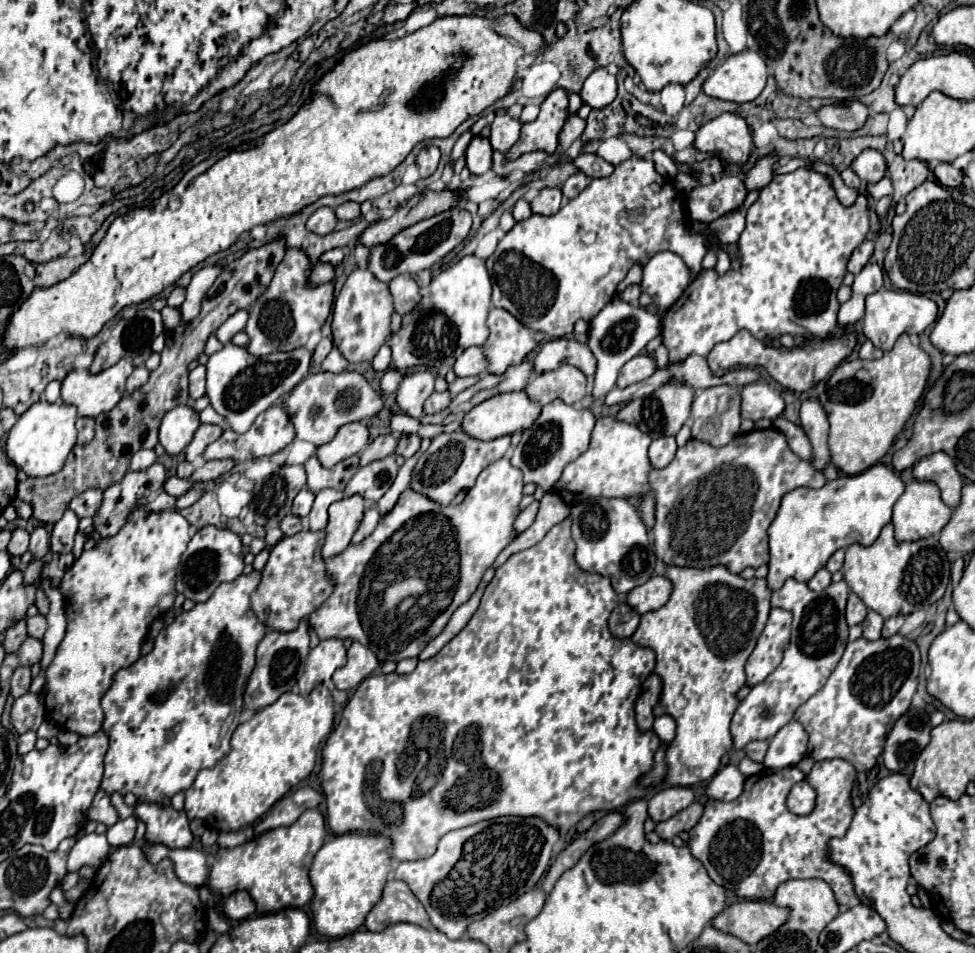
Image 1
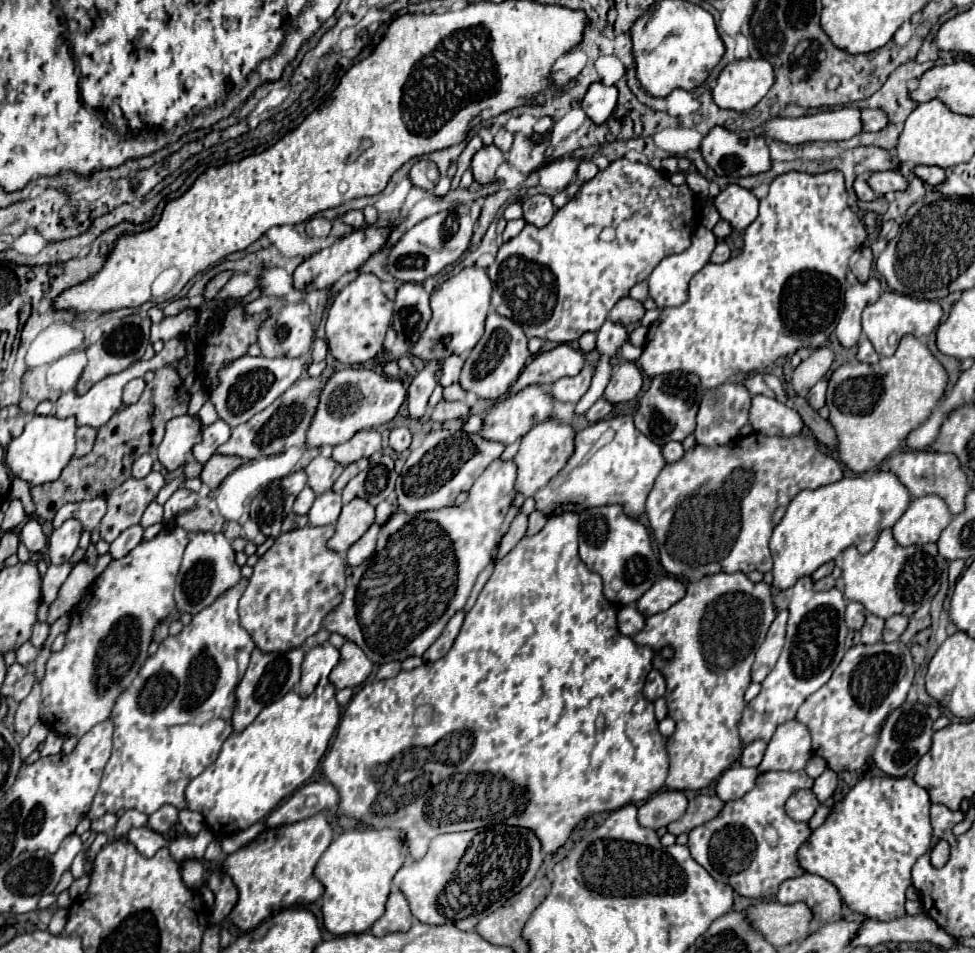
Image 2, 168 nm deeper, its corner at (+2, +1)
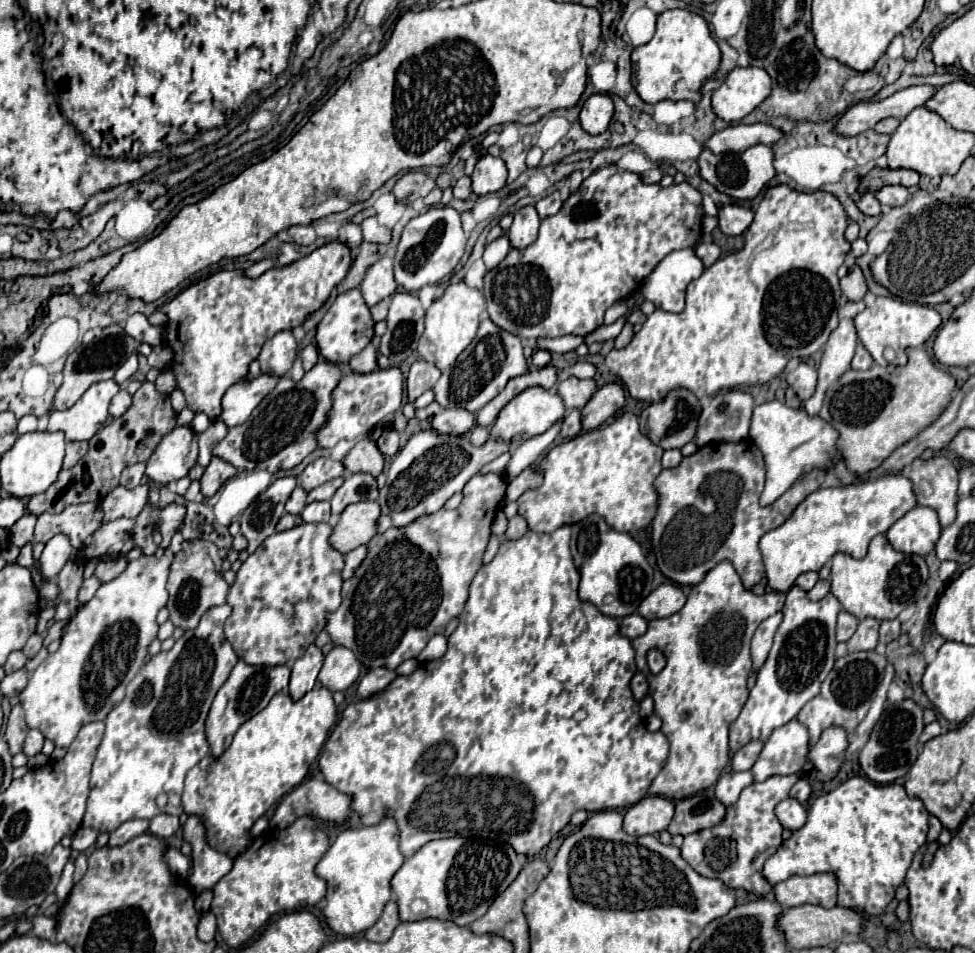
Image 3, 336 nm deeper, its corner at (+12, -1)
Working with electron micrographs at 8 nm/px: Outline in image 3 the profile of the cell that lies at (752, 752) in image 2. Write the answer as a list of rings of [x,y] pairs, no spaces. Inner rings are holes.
[[[754,740],[750,744],[746,744],[744,748],[740,748],[734,756],[732,756],[732,770],[740,772],[740,770],[750,770],[754,766],[754,762],[758,760],[758,754],[762,752],[764,742]]]

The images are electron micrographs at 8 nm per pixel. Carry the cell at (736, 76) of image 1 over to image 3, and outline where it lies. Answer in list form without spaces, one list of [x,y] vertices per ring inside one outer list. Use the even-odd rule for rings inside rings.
[[[734,68],[724,84],[714,92],[712,106],[716,116],[726,122],[740,122],[772,92],[772,80],[762,68]]]

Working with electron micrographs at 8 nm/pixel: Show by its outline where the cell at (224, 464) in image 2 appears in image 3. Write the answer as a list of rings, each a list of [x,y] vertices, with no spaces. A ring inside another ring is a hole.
[[[212,458],[212,462],[208,464],[208,468],[206,468],[206,472],[204,472],[204,476],[202,476],[202,480],[200,480],[200,484],[202,484],[202,494],[206,496],[206,498],[210,498],[210,496],[214,496],[216,492],[218,492],[218,488],[226,482],[226,480],[230,480],[232,476],[236,476],[236,468],[232,468],[232,464],[228,464],[228,462],[224,462],[224,460],[220,460],[220,458]]]

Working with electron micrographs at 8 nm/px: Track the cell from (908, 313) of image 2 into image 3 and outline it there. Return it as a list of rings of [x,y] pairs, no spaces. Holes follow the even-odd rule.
[[[878,296],[876,302],[860,312],[856,316],[856,332],[860,342],[866,346],[866,350],[872,354],[874,362],[880,366],[904,366],[908,362],[908,348],[918,348],[922,346],[934,330],[940,328],[942,316],[932,308],[932,306],[922,306],[922,304],[912,304],[912,302],[900,302],[894,298],[884,298]]]

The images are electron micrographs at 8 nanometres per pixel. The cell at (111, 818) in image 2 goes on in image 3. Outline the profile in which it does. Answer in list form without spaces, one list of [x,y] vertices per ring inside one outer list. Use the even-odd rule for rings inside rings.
[[[82,826],[74,836],[72,836],[72,848],[78,850],[78,852],[84,852],[88,850],[94,842],[96,842],[96,832],[92,832],[92,828],[86,828]]]

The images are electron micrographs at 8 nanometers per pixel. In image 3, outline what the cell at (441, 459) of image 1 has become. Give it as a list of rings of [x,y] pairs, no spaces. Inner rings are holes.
[[[422,430],[422,432],[414,434],[408,440],[408,444],[394,456],[394,462],[388,470],[386,486],[380,490],[380,498],[378,498],[378,502],[382,506],[382,514],[388,514],[392,518],[394,526],[402,528],[420,516],[438,512],[452,494],[462,492],[466,482],[472,476],[476,476],[484,464],[492,462],[494,458],[498,458],[500,454],[504,454],[508,450],[510,450],[510,444],[506,444],[504,440],[498,440],[498,438],[490,438],[484,446],[478,448],[478,446],[470,444],[464,436],[444,436],[444,434],[438,434],[436,430]]]

